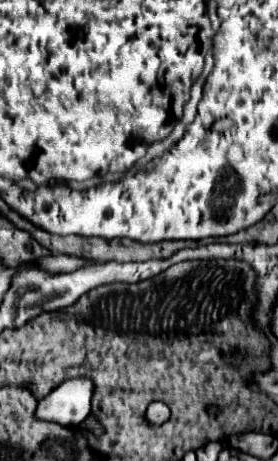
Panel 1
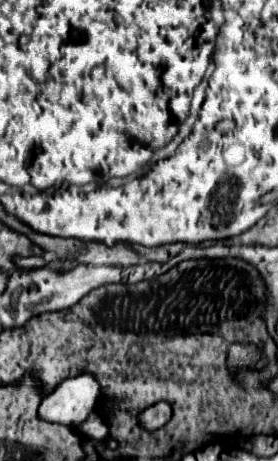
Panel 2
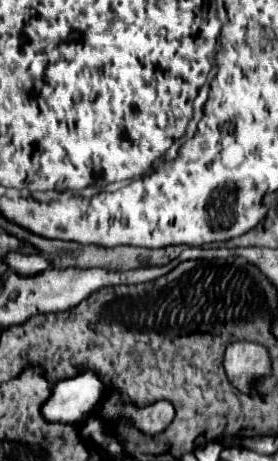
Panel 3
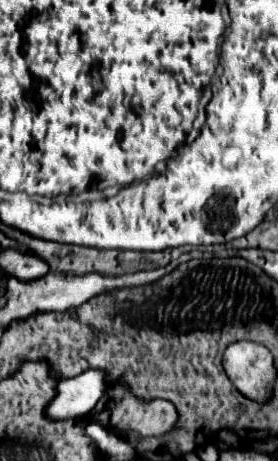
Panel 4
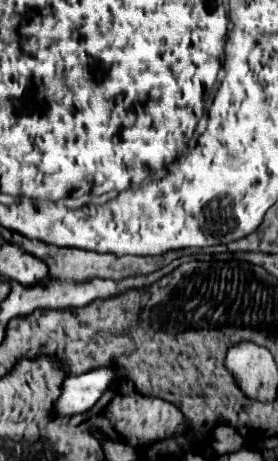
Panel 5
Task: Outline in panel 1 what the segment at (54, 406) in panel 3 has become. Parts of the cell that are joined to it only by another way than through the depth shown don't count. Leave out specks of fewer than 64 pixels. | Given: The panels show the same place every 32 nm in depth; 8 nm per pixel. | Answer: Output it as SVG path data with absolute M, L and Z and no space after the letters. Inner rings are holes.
M66 380L54 392L38 402L36 418L56 422L62 426L78 426L90 414L92 382L90 380Z

